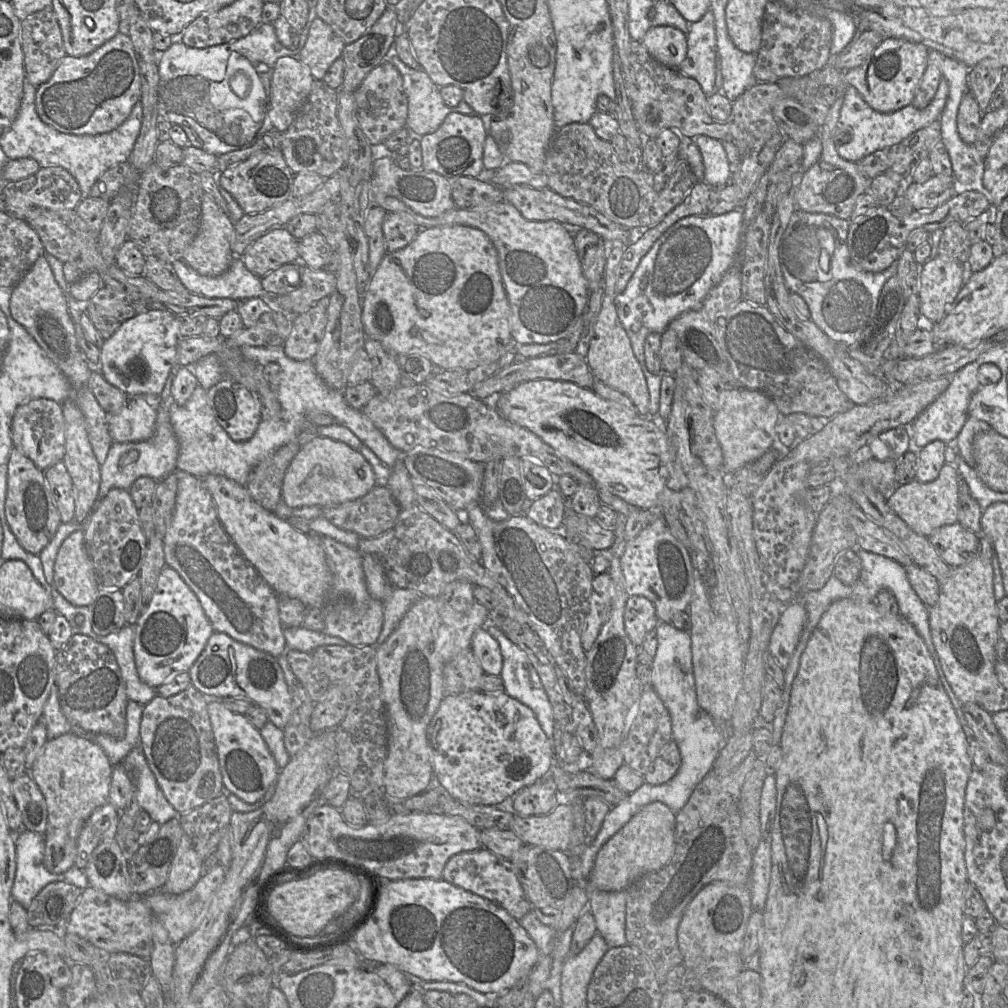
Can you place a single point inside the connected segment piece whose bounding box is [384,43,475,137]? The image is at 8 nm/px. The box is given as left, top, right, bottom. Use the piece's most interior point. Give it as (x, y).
(427, 110)

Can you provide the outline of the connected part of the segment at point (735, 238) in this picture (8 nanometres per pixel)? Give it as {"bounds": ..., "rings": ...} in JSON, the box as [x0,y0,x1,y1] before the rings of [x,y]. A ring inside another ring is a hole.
{"bounds":[615,208,743,429],"rings":[[[743,208],[720,215],[682,218],[656,240],[640,261],[625,290],[615,298],[618,318],[647,380],[650,417],[661,429],[666,428],[666,421],[659,415],[662,375],[648,371],[644,351],[646,337],[650,333],[662,334],[682,313],[700,310],[708,292],[739,259],[743,236]]]}

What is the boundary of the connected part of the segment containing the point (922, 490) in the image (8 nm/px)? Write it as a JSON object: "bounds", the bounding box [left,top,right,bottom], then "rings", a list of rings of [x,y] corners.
{"bounds":[887,463,959,537],"rings":[[[945,463],[938,477],[928,483],[912,482],[897,486],[887,497],[887,505],[913,531],[928,537],[936,529],[958,522],[959,473],[953,464]]]}

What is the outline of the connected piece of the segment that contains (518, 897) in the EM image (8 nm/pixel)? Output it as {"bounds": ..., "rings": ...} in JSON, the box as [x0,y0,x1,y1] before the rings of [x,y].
{"bounds":[442,847,533,920],"rings":[[[483,847],[452,856],[444,866],[442,879],[490,900],[505,909],[517,920],[521,919],[533,909],[510,860],[498,856]]]}

